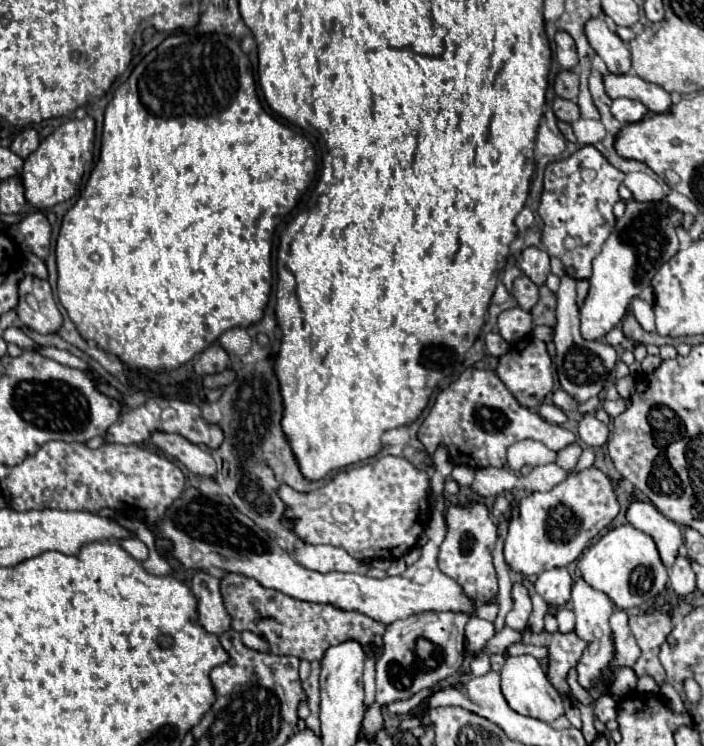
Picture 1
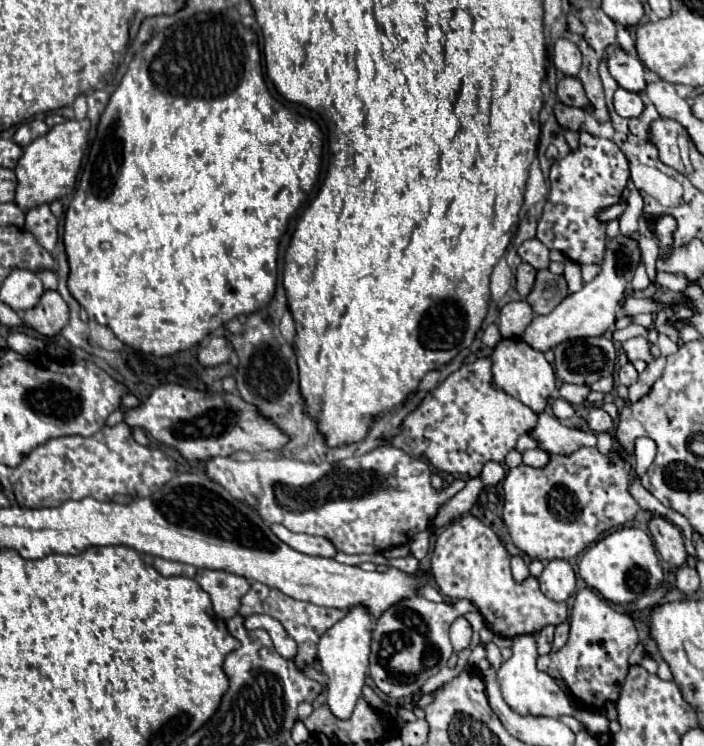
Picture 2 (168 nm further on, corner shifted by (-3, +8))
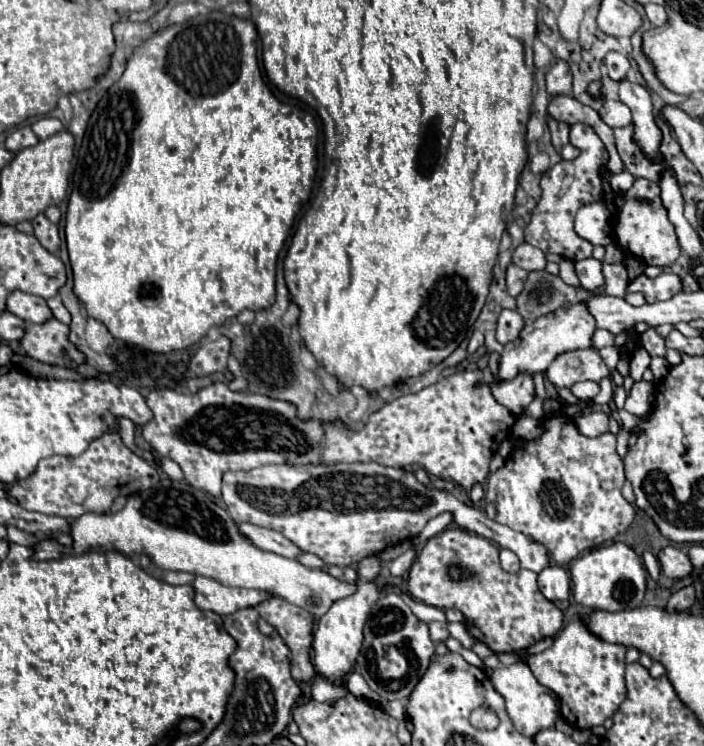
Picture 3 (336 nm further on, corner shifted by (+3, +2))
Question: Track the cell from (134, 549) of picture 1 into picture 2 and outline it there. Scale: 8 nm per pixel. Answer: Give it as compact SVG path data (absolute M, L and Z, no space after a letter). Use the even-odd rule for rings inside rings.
M159 557L153 559L153 567L165 577L171 577L171 575L193 577L197 573L197 569L193 565L185 565L185 563L179 563L179 561L165 561L165 559L159 559Z

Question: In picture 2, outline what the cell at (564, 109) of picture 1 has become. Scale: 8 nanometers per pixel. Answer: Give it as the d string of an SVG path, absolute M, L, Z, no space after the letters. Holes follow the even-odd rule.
M557 101L553 105L553 111L555 111L555 117L561 123L561 127L567 127L567 129L573 129L573 131L579 131L583 127L583 119L585 119L585 111L583 109L569 107L569 105Z

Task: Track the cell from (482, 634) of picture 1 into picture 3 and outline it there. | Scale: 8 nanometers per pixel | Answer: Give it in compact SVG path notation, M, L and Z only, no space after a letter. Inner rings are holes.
M431 621L427 623L429 625L429 637L433 643L439 643L443 639L449 637L449 631L447 631L447 623L439 623L439 621Z

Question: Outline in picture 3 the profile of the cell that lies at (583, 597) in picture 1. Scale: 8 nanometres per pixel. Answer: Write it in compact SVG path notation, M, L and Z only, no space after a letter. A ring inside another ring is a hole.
M571 621L553 641L553 645L537 655L529 655L527 663L535 679L549 687L561 701L563 719L575 729L591 729L603 725L607 717L619 709L625 699L625 653L627 647L613 645L589 633L583 621Z

